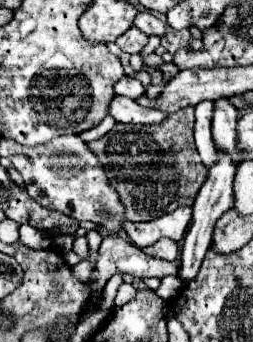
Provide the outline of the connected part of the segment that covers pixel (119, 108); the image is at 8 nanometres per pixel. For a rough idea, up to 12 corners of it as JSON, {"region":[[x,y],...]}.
{"region":[[116,96],[108,114],[122,124],[160,124],[164,112]]}

